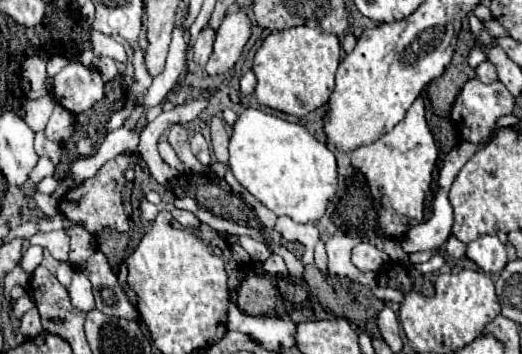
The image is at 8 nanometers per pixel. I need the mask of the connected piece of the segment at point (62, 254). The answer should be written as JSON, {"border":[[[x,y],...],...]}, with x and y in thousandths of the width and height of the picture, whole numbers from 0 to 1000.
{"border":[[[96,653],[96,658],[77,658],[63,664],[57,675],[57,689],[88,698],[96,709],[96,720],[111,737],[130,737],[130,664],[123,653]]]}

